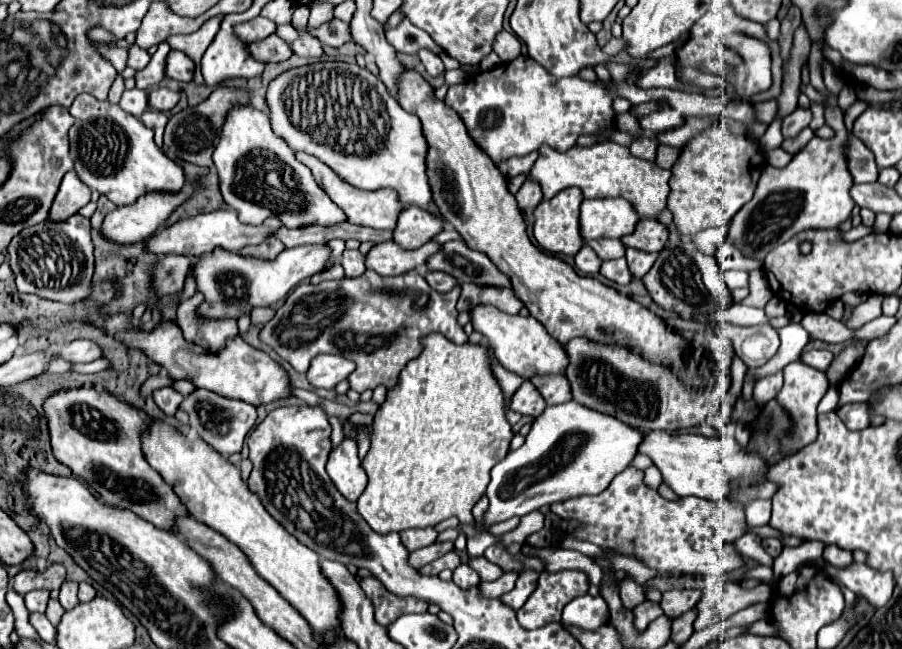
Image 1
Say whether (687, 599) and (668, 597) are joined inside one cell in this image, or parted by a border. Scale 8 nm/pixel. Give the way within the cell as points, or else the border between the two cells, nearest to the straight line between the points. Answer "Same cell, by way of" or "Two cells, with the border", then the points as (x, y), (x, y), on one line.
Same cell, by way of (678, 599)

